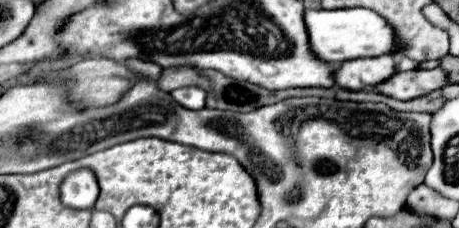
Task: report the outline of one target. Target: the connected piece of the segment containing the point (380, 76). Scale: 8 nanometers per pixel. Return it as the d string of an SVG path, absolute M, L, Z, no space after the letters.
M391 55L371 57L371 59L351 59L335 67L337 85L343 89L363 91L387 81L397 73L397 63Z

